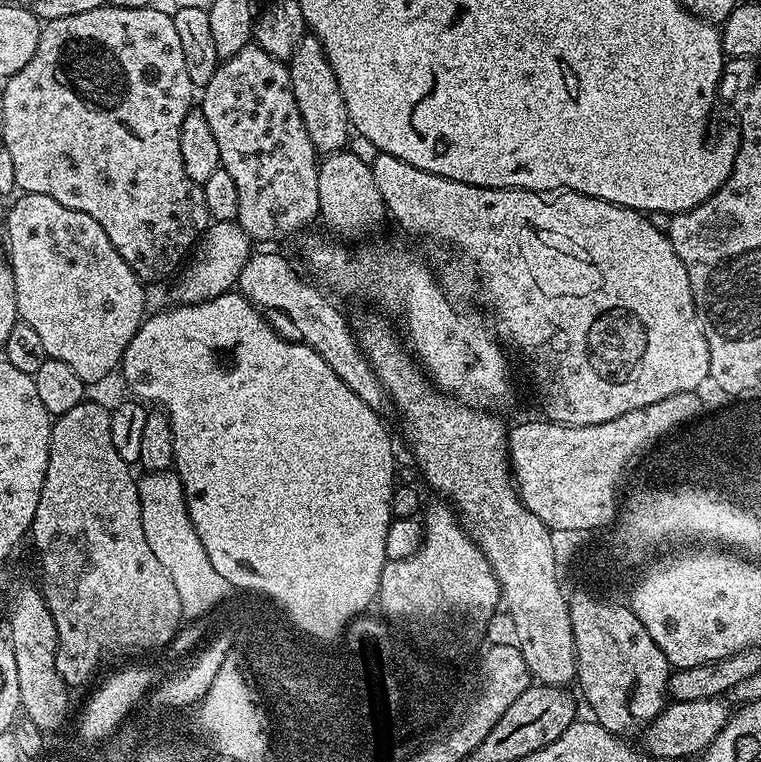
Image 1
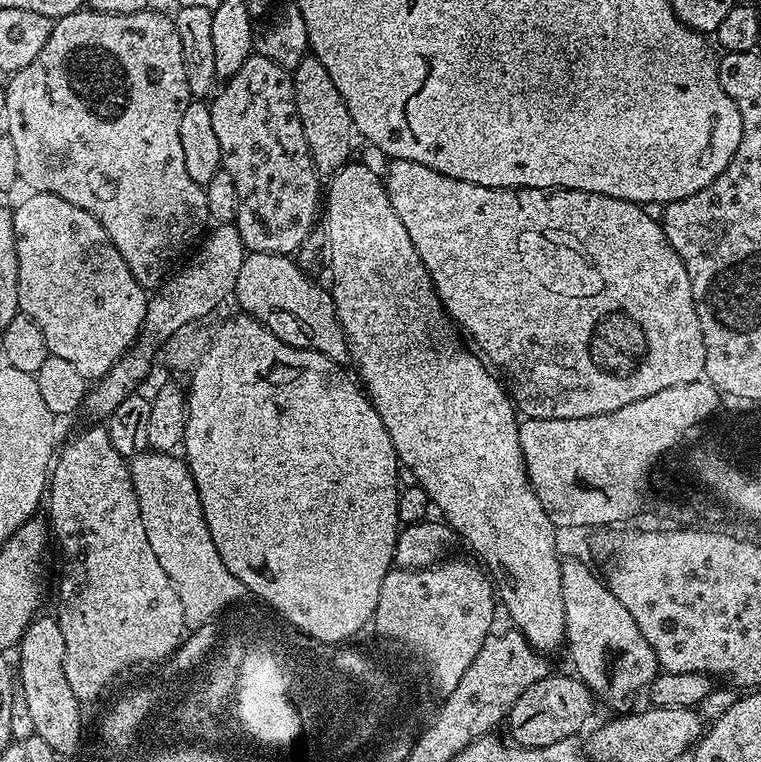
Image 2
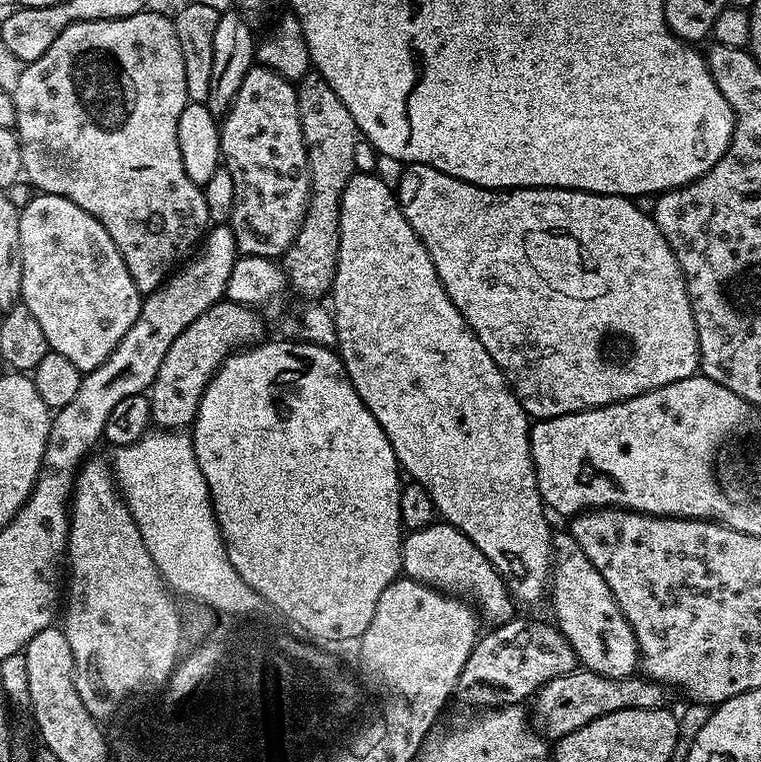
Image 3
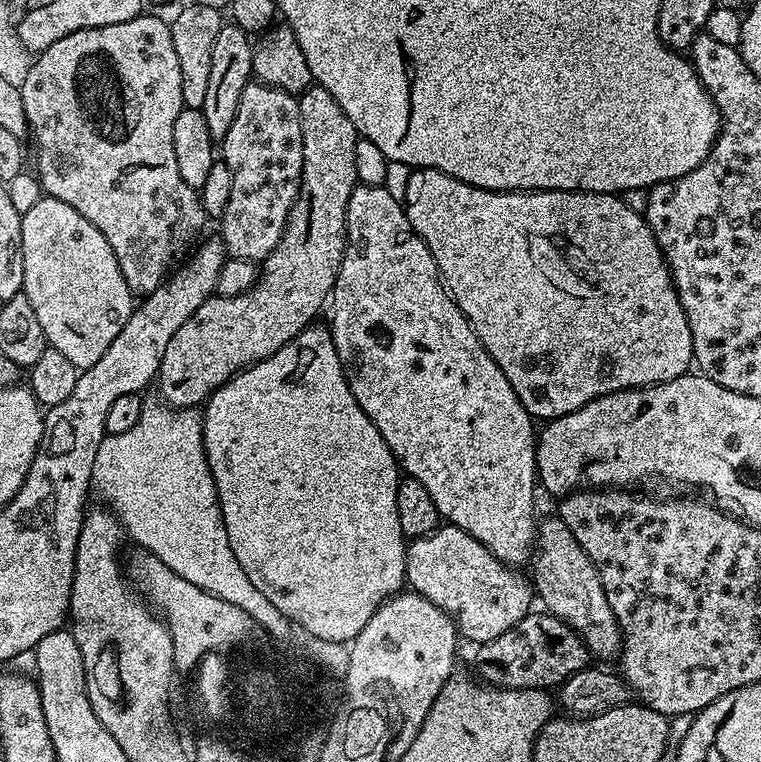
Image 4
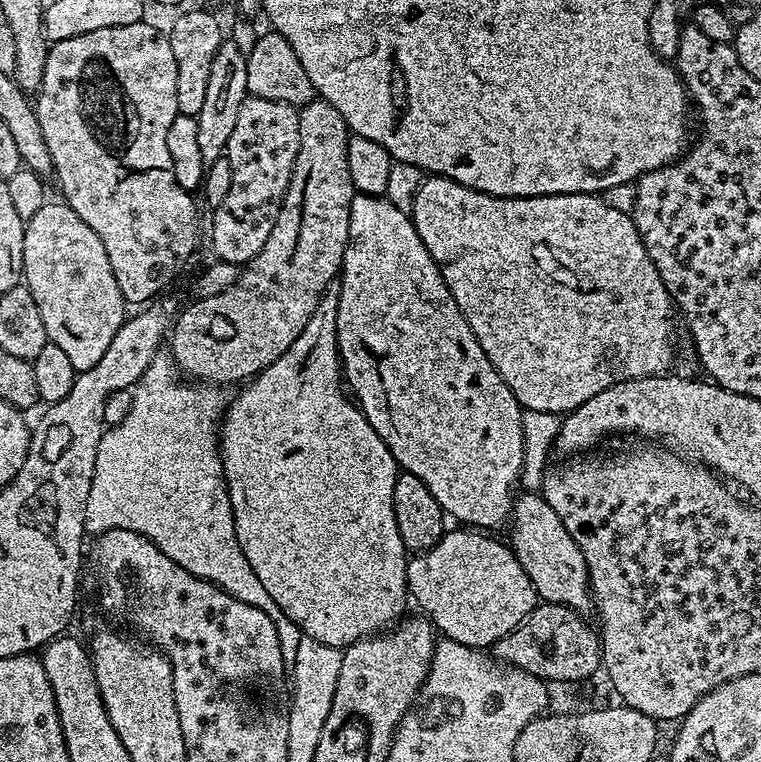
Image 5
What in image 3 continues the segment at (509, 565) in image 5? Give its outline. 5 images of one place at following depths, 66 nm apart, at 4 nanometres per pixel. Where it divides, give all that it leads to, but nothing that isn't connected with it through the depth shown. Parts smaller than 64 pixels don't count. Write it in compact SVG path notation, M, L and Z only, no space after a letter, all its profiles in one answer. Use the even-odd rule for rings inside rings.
M433 522L424 528L411 529L400 545L400 567L409 580L428 584L445 594L467 598L478 609L479 615L489 620L489 625L504 624L513 619L514 601L504 579L496 573L486 554L482 554L482 550L478 550L478 546L474 546L474 542L453 524Z

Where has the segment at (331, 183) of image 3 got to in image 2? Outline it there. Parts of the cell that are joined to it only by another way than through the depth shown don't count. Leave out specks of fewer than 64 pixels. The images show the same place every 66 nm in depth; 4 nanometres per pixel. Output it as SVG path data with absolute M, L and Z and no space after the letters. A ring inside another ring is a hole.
M311 54L304 56L302 62L298 62L298 66L291 69L290 75L294 86L294 102L298 106L302 130L310 146L312 161L316 164L316 171L321 177L330 178L343 164L353 159L354 129L350 110L346 110L346 102L342 94L338 94L338 86L334 86L326 66L322 66L322 62L318 62L316 56Z

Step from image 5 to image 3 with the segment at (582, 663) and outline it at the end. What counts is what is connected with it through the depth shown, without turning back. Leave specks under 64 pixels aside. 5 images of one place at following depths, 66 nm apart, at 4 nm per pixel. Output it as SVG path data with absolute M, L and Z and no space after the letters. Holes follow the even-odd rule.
M513 618L504 624L495 625L491 630L479 637L470 654L466 658L466 666L460 675L458 696L461 696L468 704L473 704L476 710L495 710L505 706L516 706L527 698L535 697L541 686L558 678L562 674L570 674L577 671L578 661L570 642L560 629L551 623L543 624L540 620L519 620Z

